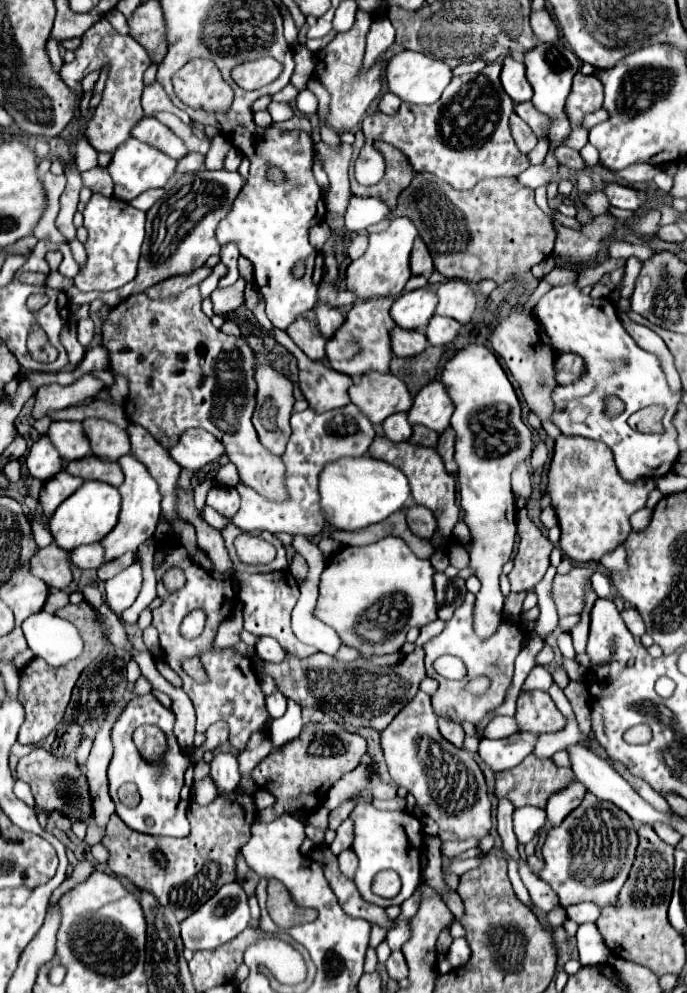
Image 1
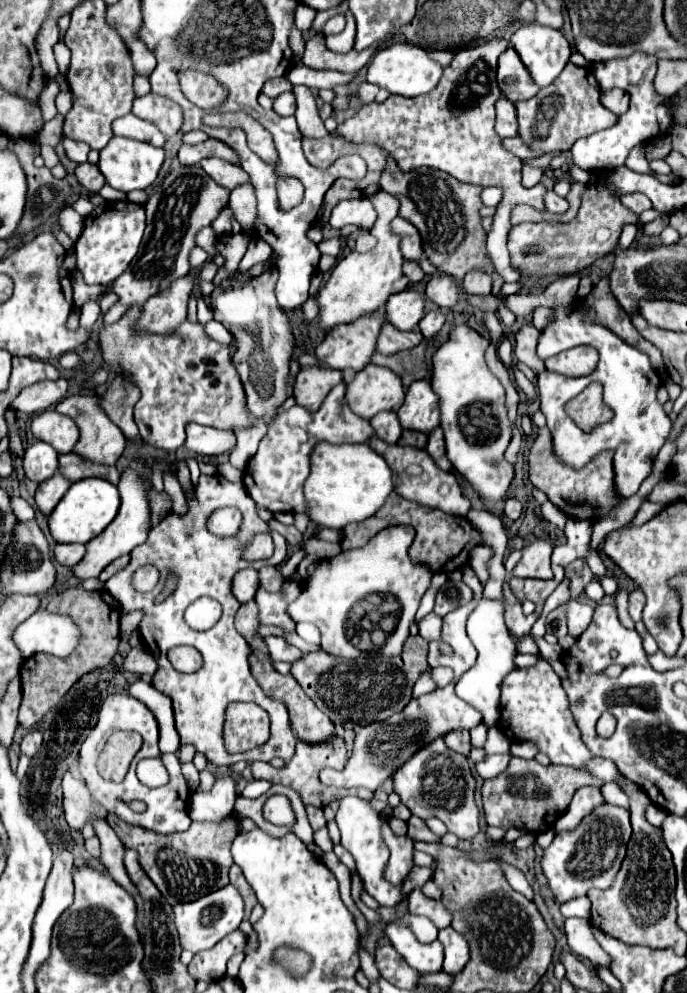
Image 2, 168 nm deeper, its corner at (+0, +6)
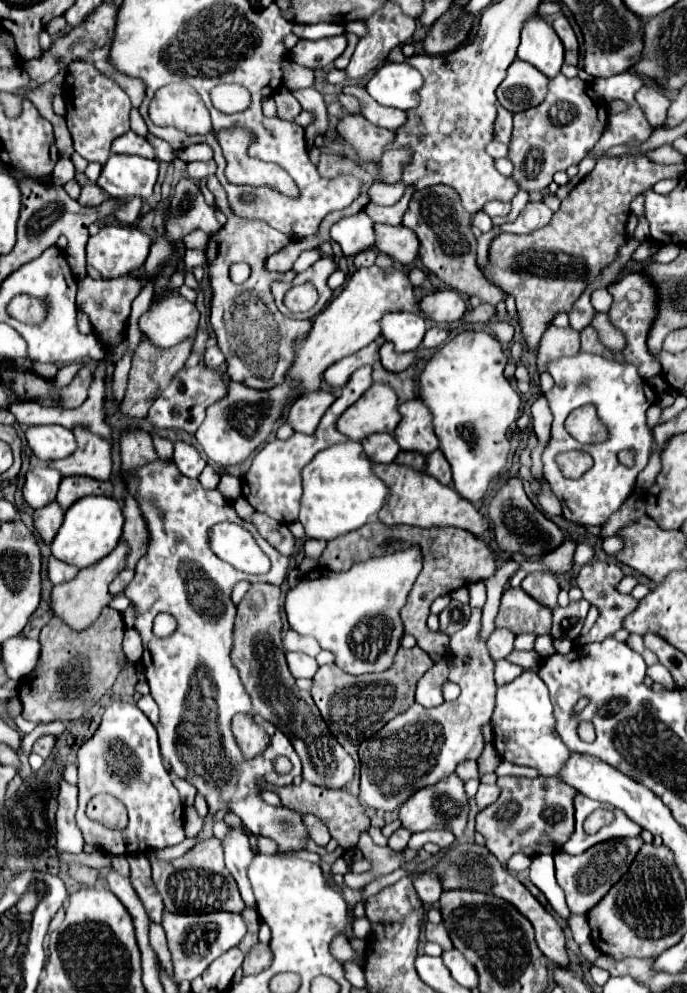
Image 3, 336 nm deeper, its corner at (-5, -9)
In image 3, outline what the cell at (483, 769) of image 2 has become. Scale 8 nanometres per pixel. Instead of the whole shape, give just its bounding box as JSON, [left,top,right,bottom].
[475,784,499,808]

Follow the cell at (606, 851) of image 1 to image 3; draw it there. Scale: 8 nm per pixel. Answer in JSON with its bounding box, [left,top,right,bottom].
[555,838,643,914]

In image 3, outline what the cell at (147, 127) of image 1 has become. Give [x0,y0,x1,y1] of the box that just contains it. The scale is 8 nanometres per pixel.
[111,130,155,158]

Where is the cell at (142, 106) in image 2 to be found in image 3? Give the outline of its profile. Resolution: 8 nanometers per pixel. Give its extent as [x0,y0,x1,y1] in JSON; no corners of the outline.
[147,134,175,162]

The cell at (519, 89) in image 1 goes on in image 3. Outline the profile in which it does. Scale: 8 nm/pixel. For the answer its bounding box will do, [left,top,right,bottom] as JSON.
[497,60,549,114]

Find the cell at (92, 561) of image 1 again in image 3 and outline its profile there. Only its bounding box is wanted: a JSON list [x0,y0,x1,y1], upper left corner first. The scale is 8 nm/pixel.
[49,558,77,584]

